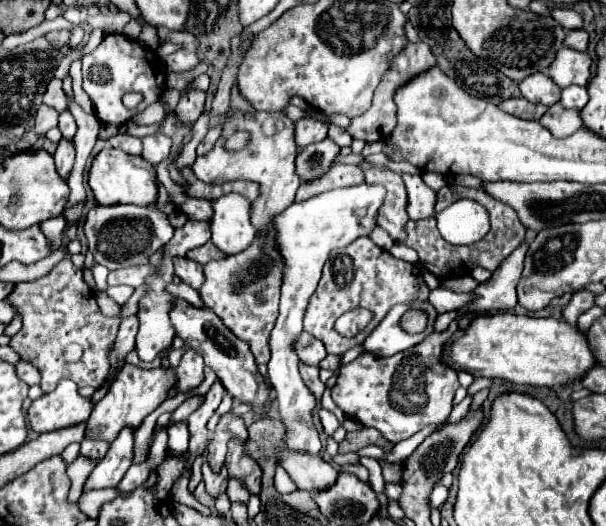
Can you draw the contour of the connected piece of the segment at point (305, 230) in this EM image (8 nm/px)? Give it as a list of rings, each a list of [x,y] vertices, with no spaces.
[[[360,183],[354,187],[330,189],[318,193],[302,203],[292,203],[286,211],[282,211],[274,219],[276,243],[284,257],[284,283],[282,283],[280,315],[270,333],[272,359],[268,363],[268,381],[276,391],[280,417],[288,427],[286,447],[290,451],[304,451],[310,455],[318,455],[322,449],[318,431],[310,415],[310,411],[316,405],[316,397],[302,383],[302,377],[298,373],[298,355],[294,353],[294,343],[302,333],[302,319],[304,319],[308,299],[316,291],[316,285],[322,275],[322,265],[326,263],[328,253],[332,249],[350,245],[362,235],[370,235],[370,231],[376,227],[378,209],[382,207],[384,197],[386,197],[384,185]]]

